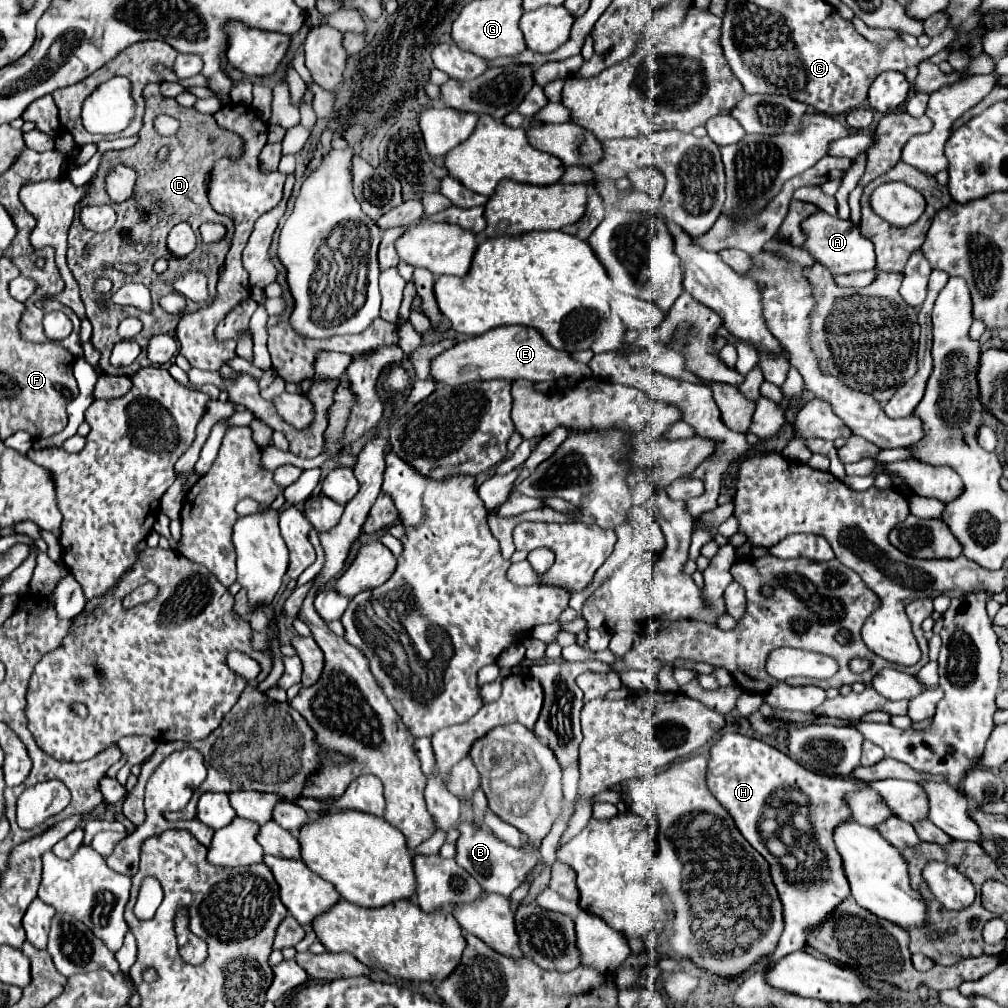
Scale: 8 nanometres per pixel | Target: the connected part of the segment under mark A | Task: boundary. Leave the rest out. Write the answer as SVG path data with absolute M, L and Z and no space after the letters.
M826 211L816 213L814 217L810 217L810 221L806 221L806 251L820 261L822 265L826 265L834 275L842 275L842 273L856 273L856 271L868 271L868 269L876 269L876 257L874 257L874 245L872 241L868 241L858 227L852 221L842 221L838 217L828 215Z

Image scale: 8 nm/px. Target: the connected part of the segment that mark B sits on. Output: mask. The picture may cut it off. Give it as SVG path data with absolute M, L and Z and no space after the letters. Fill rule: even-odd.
M472 819L458 823L456 829L460 831L460 837L456 841L456 857L454 857L456 863L464 867L472 877L478 877L478 883L490 893L510 897L510 893L524 881L528 871L538 861L538 851L534 847L528 845L526 849L516 849L506 841L498 839L490 829L476 827Z

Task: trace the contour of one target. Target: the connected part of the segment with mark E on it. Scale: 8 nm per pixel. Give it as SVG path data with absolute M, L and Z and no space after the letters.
M510 327L510 329L490 329L490 333L484 333L480 337L470 337L466 341L460 341L458 345L452 345L450 349L436 355L430 363L430 379L434 383L444 385L464 385L470 381L492 381L492 379L530 379L530 381L554 381L562 375L568 375L572 379L592 377L592 371L588 365L576 363L568 353L550 349L534 329L522 329L522 327Z

